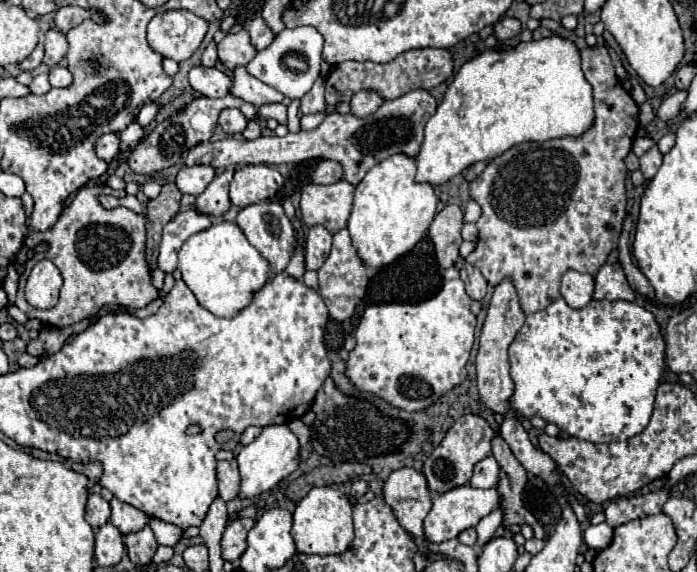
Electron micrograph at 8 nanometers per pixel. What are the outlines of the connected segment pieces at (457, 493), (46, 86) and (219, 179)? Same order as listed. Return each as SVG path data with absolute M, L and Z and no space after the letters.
M462 485L456 489L450 489L434 499L432 511L424 519L424 537L430 543L444 543L454 539L460 531L474 527L482 517L486 517L490 511L498 507L498 491L496 489L476 489L470 485Z
M38 75L38 77L34 77L34 81L30 83L30 91L34 93L34 95L44 95L44 93L48 93L52 87L50 87L50 81L48 81L48 75Z
M224 171L214 177L214 181L204 189L202 195L196 199L196 209L202 213L220 217L230 209L230 197L228 197L228 187L234 171Z

